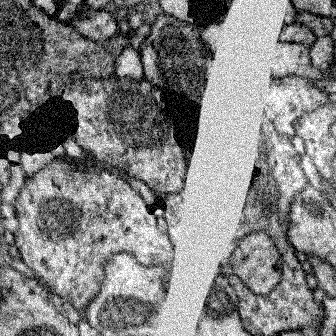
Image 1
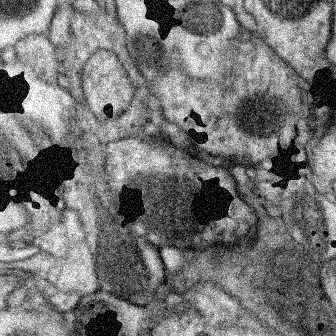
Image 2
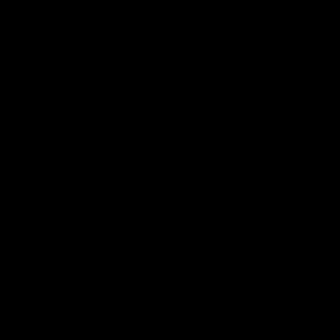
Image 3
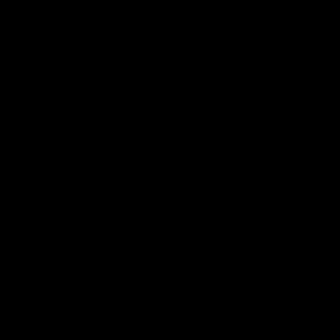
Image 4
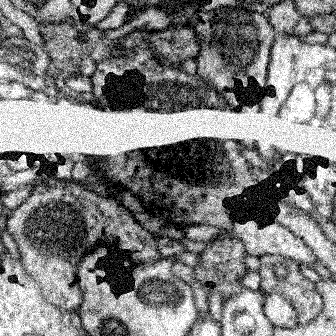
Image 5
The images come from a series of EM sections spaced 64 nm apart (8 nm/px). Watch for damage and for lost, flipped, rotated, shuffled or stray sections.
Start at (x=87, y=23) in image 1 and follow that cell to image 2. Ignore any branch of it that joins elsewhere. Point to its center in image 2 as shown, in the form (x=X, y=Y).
(x=214, y=305)

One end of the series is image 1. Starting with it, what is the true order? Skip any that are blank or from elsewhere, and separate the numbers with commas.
1, 2, 5

